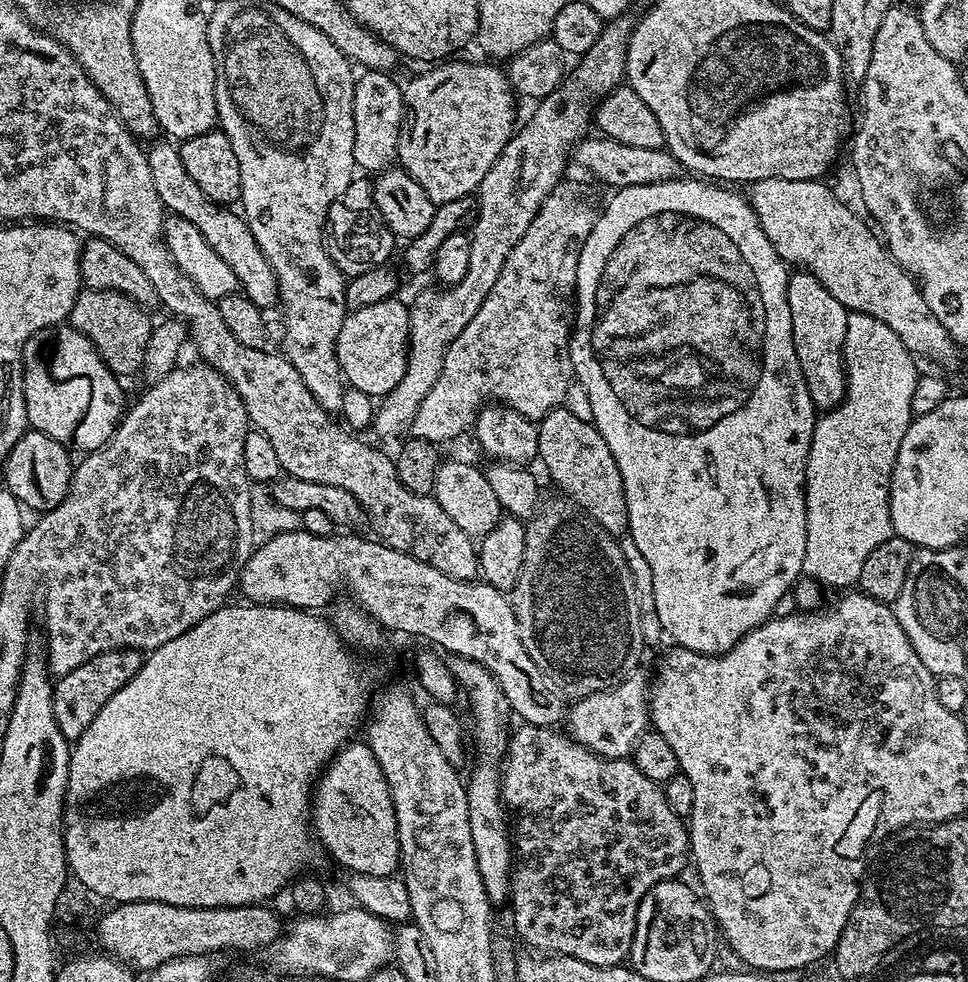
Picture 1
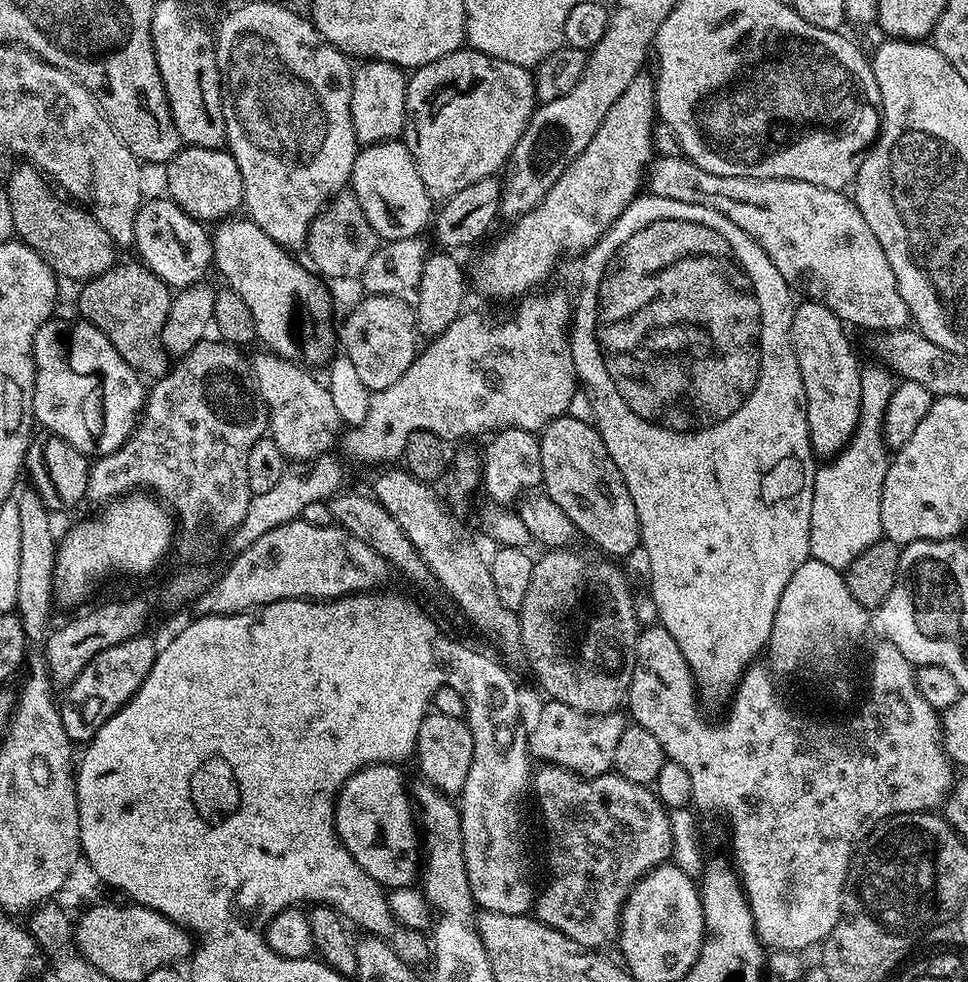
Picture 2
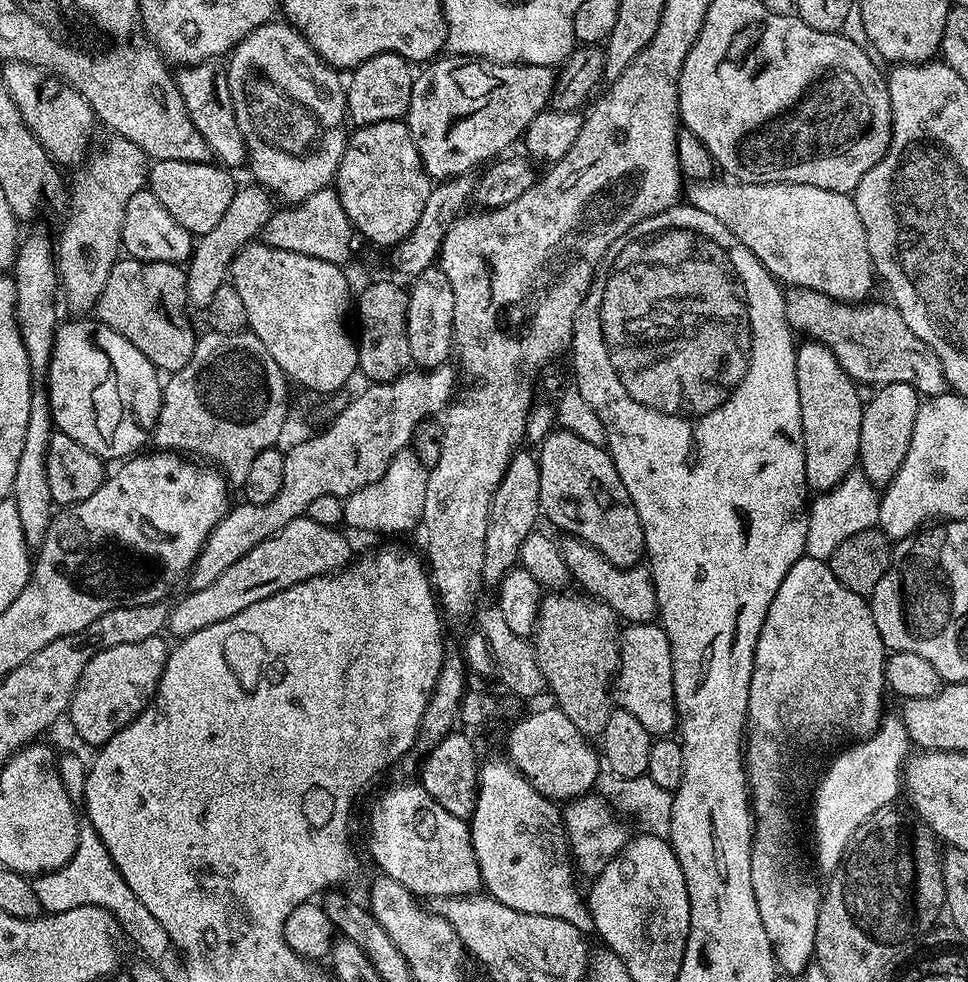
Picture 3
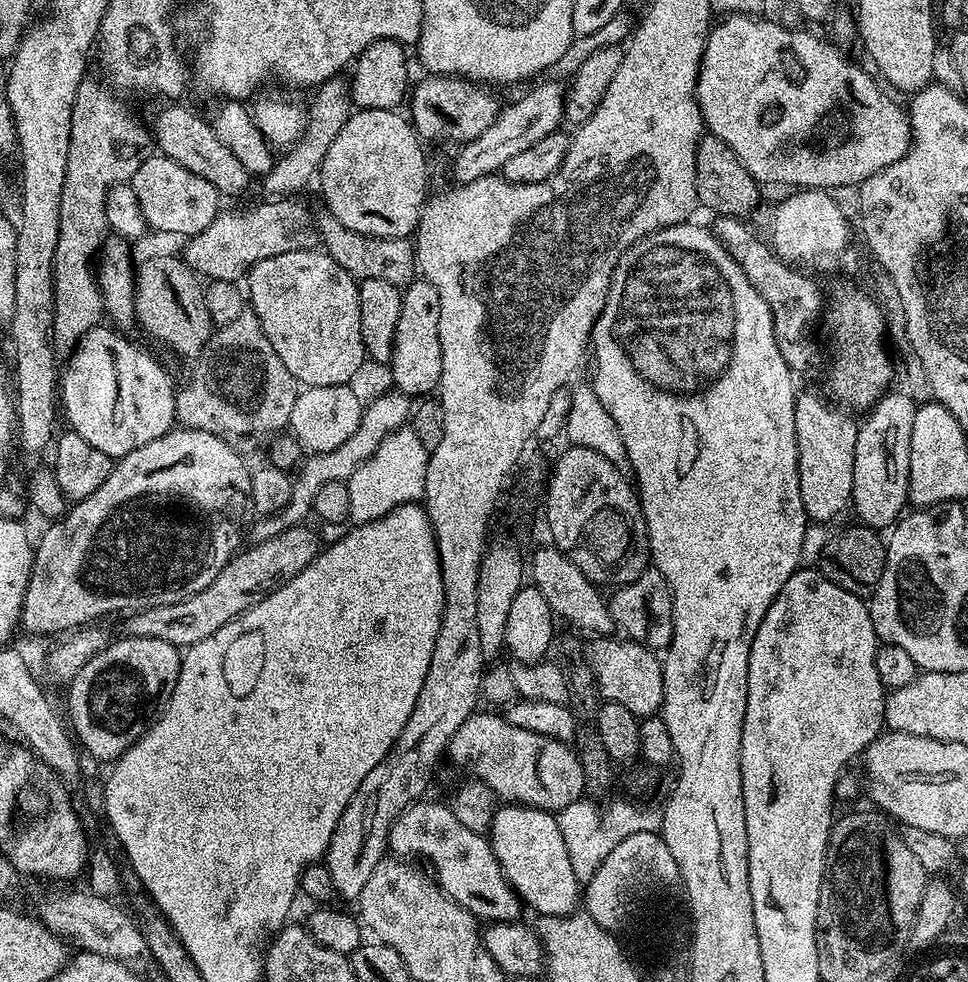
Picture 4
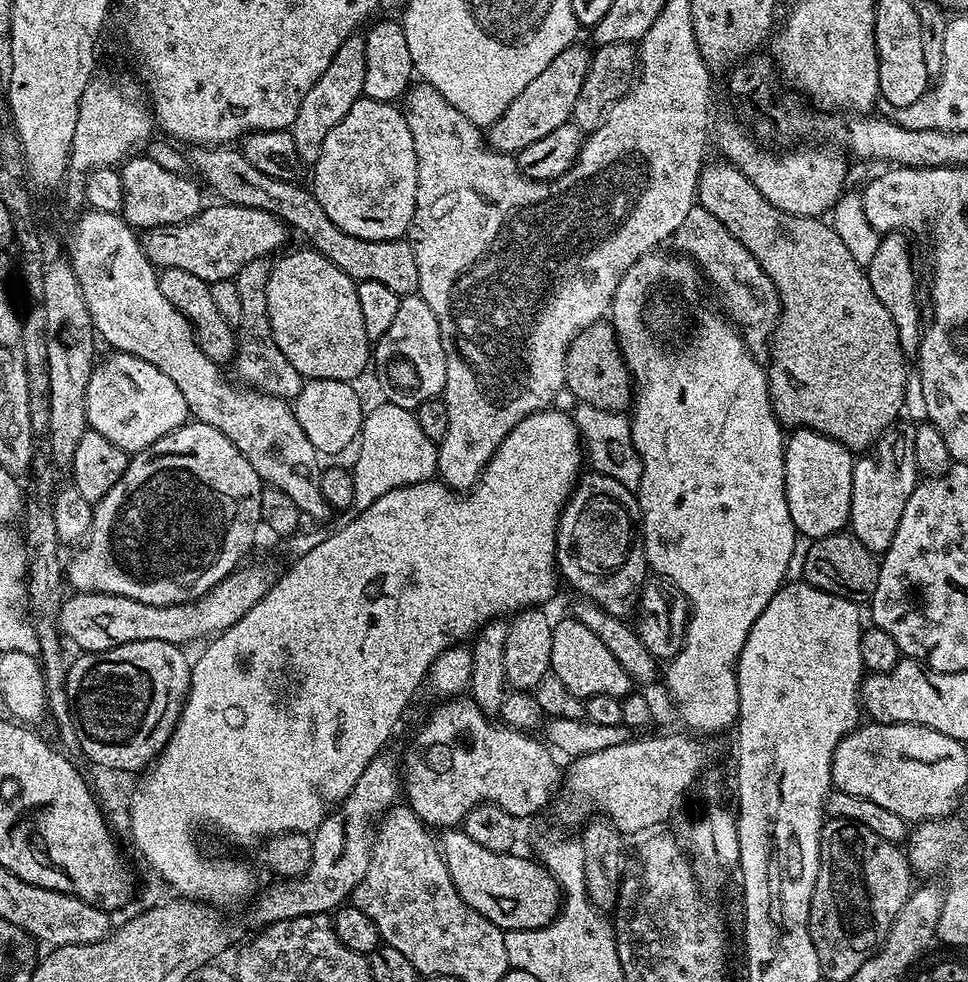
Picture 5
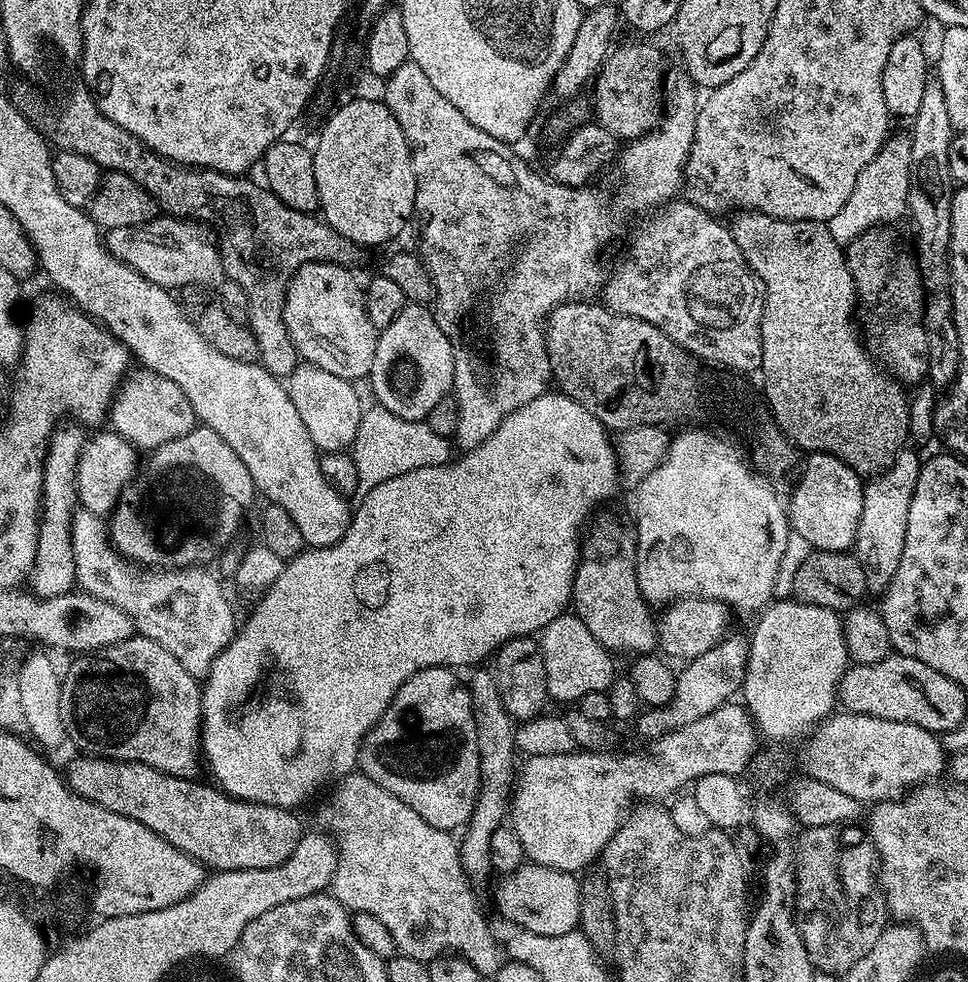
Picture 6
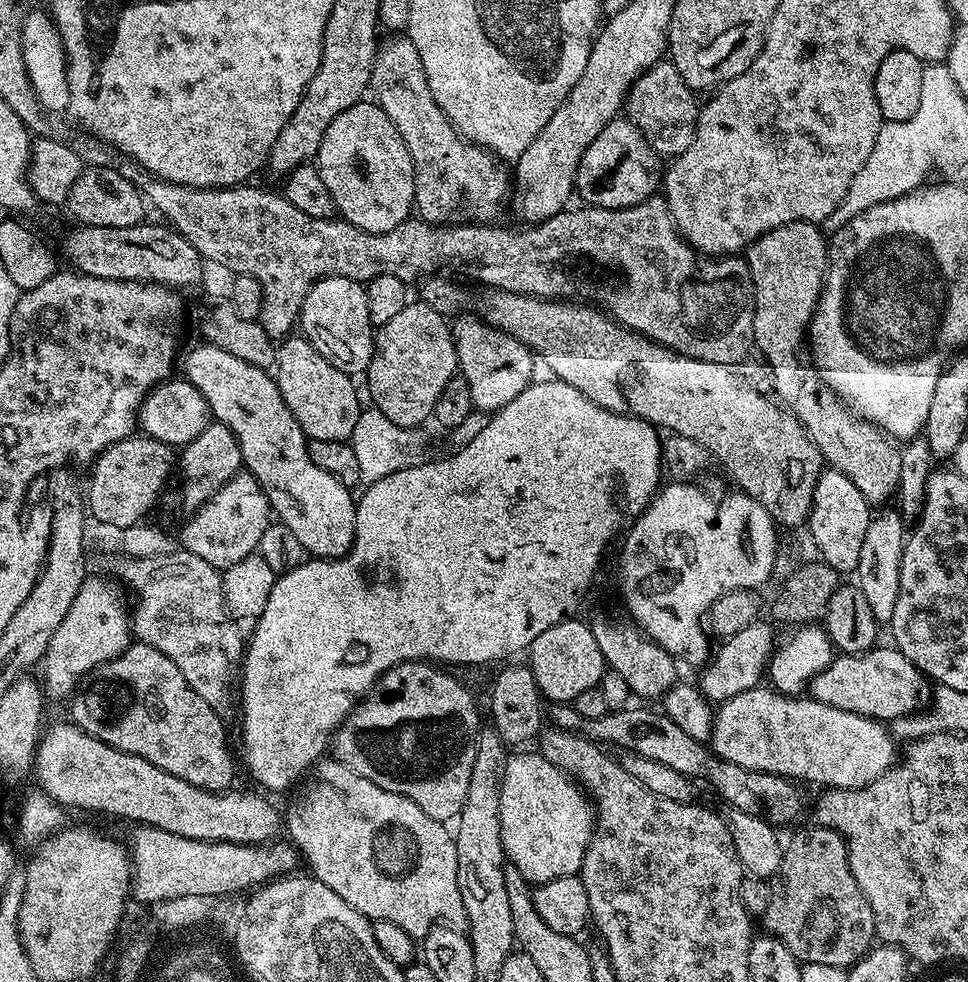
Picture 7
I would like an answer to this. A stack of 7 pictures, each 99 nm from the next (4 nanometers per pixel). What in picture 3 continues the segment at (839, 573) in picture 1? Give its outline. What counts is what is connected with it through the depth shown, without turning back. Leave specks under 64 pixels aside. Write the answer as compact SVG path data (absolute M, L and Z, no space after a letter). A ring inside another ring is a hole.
M853 470L849 472L838 486L829 492L821 492L811 501L808 510L808 529L806 530L805 553L819 560L827 561L829 556L846 542L846 538L854 538L867 528L879 525L878 510L880 509L880 496L878 490L865 478L863 472Z

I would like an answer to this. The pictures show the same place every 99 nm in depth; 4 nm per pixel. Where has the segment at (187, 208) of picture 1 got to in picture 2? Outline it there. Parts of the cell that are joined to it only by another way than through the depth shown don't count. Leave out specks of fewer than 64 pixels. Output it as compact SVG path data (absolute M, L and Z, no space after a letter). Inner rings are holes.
M227 218L219 221L215 225L214 231L211 233L212 237L212 259L214 261L215 271L220 271L224 275L223 283L227 287L232 288L238 293L242 299L245 300L246 306L250 306L250 314L254 314L254 326L256 327L256 340L259 341L267 351L274 352L278 356L283 356L285 360L295 360L304 366L313 366L312 364L324 364L332 355L337 355L338 352L338 332L334 327L332 328L332 296L328 293L329 285L325 283L323 279L315 271L303 268L298 261L295 260L295 255L289 254L289 251L285 249L278 242L274 242L274 238L270 238L270 234L266 234L263 230L256 225L255 222L247 218Z

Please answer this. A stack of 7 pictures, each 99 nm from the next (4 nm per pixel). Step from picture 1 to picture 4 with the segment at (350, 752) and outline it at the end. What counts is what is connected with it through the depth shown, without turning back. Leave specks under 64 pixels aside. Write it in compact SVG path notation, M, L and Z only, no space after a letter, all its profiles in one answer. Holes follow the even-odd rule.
M429 798L411 804L395 822L388 835L388 848L397 857L424 855L432 863L434 879L454 902L484 922L516 922L521 919L520 895L512 889L510 882L500 869L498 858L494 854L489 837L462 826L454 818L447 803L435 804Z

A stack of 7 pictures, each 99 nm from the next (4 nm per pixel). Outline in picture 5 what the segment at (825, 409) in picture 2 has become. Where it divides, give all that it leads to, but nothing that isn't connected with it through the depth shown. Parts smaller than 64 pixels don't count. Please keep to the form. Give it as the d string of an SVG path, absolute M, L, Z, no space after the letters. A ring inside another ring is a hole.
M797 428L787 437L784 445L784 485L786 486L786 506L790 506L790 518L794 522L797 533L808 537L809 541L821 540L827 536L832 536L836 532L843 532L850 524L850 486L852 485L852 466L854 463L854 453L846 446L842 446L834 438L830 438L821 432L815 432L809 428Z

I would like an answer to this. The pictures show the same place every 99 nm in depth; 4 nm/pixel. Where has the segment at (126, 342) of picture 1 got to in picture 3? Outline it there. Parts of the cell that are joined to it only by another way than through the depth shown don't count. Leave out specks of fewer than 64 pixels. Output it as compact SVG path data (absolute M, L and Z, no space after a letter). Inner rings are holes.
M131 258L117 260L94 309L95 319L122 334L126 342L138 346L164 374L180 372L190 362L190 354L194 354L198 332L192 329L188 315L185 269L170 262L141 262Z

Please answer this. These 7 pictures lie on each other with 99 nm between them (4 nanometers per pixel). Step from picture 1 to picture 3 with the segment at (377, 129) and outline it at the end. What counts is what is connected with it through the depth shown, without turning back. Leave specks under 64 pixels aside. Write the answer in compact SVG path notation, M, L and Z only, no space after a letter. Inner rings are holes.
M383 52L356 68L346 80L346 116L353 125L363 126L407 117L414 79L413 65L393 52Z

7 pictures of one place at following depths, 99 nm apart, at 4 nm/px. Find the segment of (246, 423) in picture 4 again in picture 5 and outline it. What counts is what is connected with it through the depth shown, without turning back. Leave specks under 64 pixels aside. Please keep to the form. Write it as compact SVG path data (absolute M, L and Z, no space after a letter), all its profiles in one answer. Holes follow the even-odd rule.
M267 259L255 260L246 266L242 266L242 270L234 278L238 286L238 294L242 297L242 322L235 329L236 359L234 367L236 367L237 374L244 379L241 381L247 387L254 388L257 392L265 392L268 396L276 396L280 400L292 402L296 399L299 392L303 390L306 380L305 377L298 374L298 370L294 370L294 366L290 366L290 362L286 362L286 354L282 354L282 350L278 350L278 346L274 342L274 334L272 333L270 318L268 317L268 307L266 306L269 271L270 264Z

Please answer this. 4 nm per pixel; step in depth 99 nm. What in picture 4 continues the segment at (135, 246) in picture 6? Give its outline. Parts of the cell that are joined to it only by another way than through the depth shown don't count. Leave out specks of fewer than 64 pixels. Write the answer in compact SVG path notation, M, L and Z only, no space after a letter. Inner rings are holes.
M268 198L245 212L220 210L210 226L191 237L182 251L182 259L193 272L208 280L239 281L249 270L266 258L291 252L307 252L318 244L316 218L300 198Z

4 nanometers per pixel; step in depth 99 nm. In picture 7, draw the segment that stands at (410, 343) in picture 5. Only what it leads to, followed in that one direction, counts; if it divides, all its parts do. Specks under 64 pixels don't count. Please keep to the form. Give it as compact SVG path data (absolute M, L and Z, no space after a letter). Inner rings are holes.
M410 302L390 322L379 325L374 335L376 349L366 373L371 403L391 422L415 429L432 416L446 382L458 372L456 342L449 321L422 302Z

